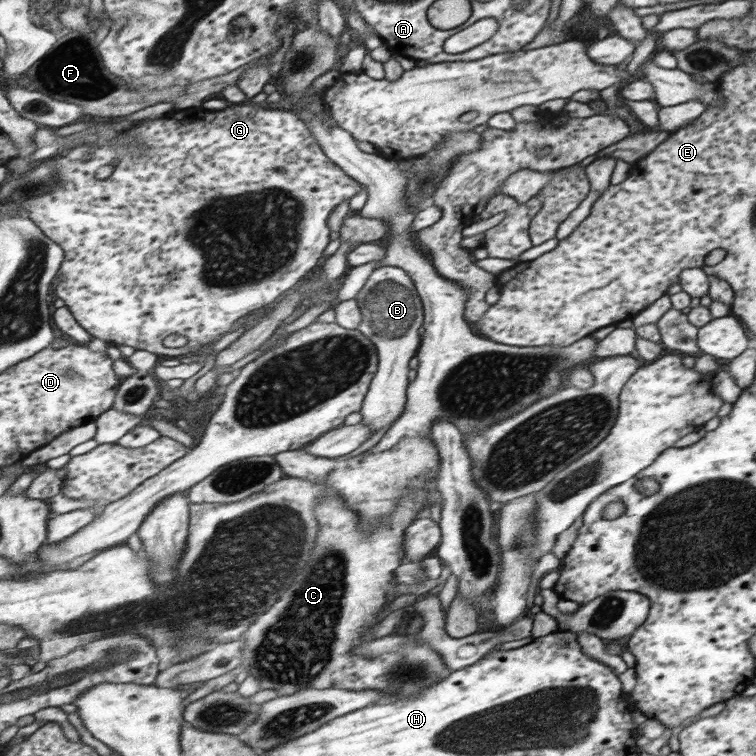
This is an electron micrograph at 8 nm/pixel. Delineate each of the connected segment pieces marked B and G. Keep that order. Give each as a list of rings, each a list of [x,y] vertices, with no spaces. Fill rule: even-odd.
[[[397,266],[375,267],[359,292],[356,304],[362,311],[361,323],[357,330],[363,330],[375,346],[379,346],[379,374],[375,374],[375,382],[371,382],[371,390],[367,390],[365,401],[358,411],[361,422],[370,432],[369,437],[381,428],[403,416],[407,403],[407,385],[415,378],[416,370],[411,370],[411,362],[419,354],[419,345],[423,340],[423,321],[425,311],[418,288],[410,276]]]
[[[229,104],[225,110],[218,110],[215,114],[213,111],[187,108],[155,119],[138,121],[127,130],[127,134],[137,134],[139,142],[145,144],[147,149],[131,153],[127,145],[117,145],[117,143],[115,145],[107,143],[103,146],[89,144],[76,146],[65,156],[56,158],[54,162],[59,185],[55,185],[43,196],[37,196],[25,203],[25,210],[29,212],[35,224],[65,251],[66,260],[63,261],[59,271],[63,279],[61,281],[59,278],[55,279],[55,295],[65,302],[77,322],[89,334],[110,345],[125,344],[134,349],[179,358],[183,356],[183,352],[189,350],[193,352],[200,346],[217,340],[215,336],[225,332],[229,324],[233,324],[237,318],[269,302],[275,302],[285,290],[293,288],[311,268],[317,268],[317,260],[329,242],[327,223],[330,213],[362,189],[354,178],[330,162],[305,122],[291,110],[267,108],[265,104],[240,106]],[[85,154],[90,155],[89,161],[83,161]],[[115,158],[119,161],[115,166],[115,172],[107,180],[99,180],[97,169],[111,165]],[[171,334],[179,334],[187,338],[186,344],[179,348],[167,348],[166,338]]]

